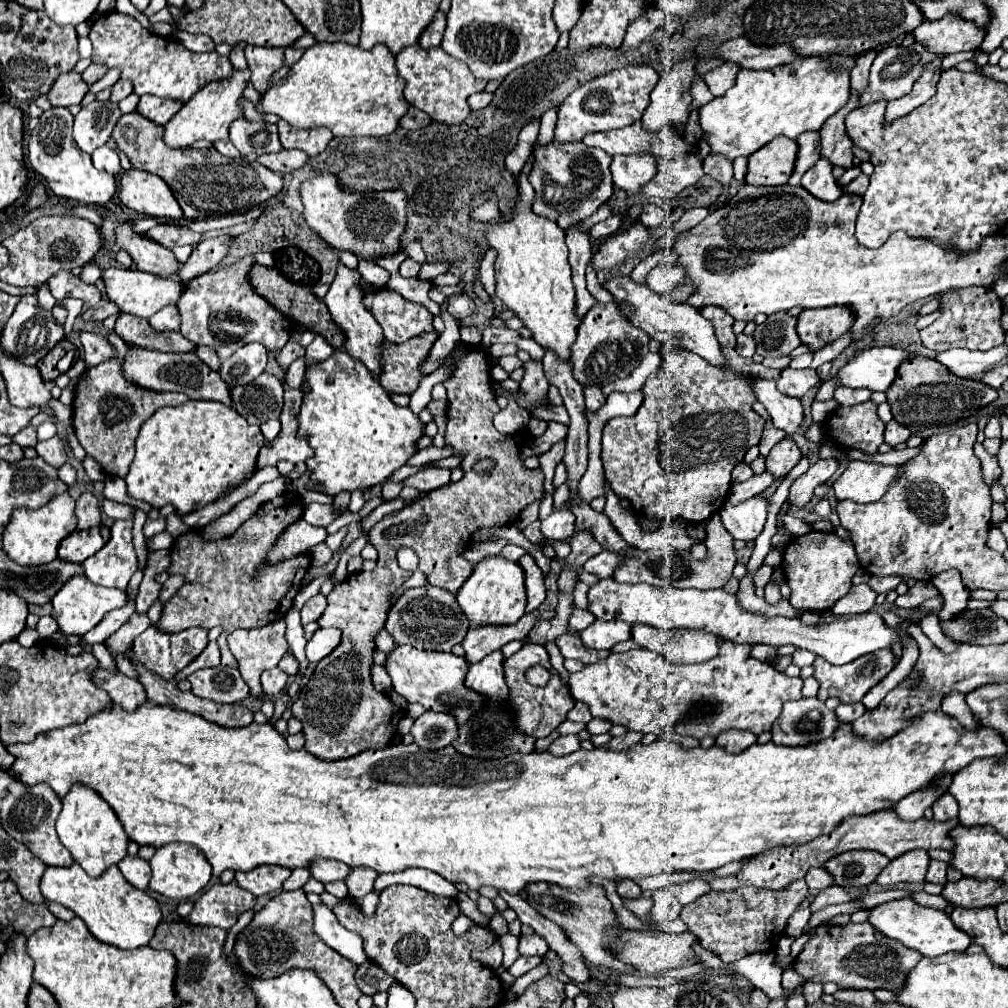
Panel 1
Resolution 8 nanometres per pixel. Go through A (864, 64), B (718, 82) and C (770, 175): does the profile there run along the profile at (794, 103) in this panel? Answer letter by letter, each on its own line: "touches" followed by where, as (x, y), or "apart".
A: touches (849, 82)
B: touches (729, 87)
C: touches (771, 142)

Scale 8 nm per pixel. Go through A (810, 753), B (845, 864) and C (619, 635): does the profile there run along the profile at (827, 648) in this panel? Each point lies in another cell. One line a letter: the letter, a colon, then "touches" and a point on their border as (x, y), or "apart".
A: apart
B: apart
C: touches (614, 619)

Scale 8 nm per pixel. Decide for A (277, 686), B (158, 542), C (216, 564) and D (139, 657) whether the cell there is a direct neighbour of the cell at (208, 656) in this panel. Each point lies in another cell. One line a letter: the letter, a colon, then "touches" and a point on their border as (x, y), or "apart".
A: apart
B: apart
C: touches (219, 652)
D: touches (192, 660)

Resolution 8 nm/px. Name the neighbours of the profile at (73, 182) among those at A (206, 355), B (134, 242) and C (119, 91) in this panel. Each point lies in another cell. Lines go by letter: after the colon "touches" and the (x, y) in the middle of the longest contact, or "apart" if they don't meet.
A: apart
B: apart
C: apart

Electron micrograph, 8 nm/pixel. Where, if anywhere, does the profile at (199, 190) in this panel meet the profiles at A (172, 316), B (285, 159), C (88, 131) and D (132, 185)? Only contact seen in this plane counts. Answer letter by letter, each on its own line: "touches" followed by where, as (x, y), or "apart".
A: apart
B: touches (268, 168)
C: touches (114, 128)
D: touches (166, 185)

